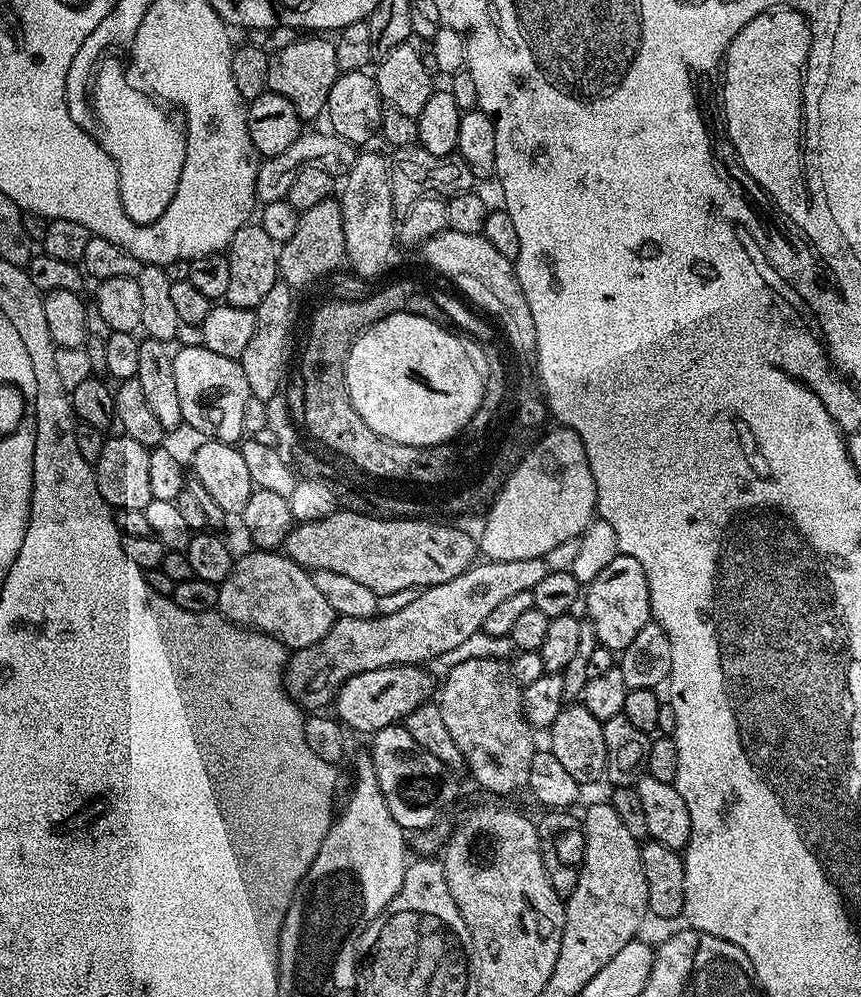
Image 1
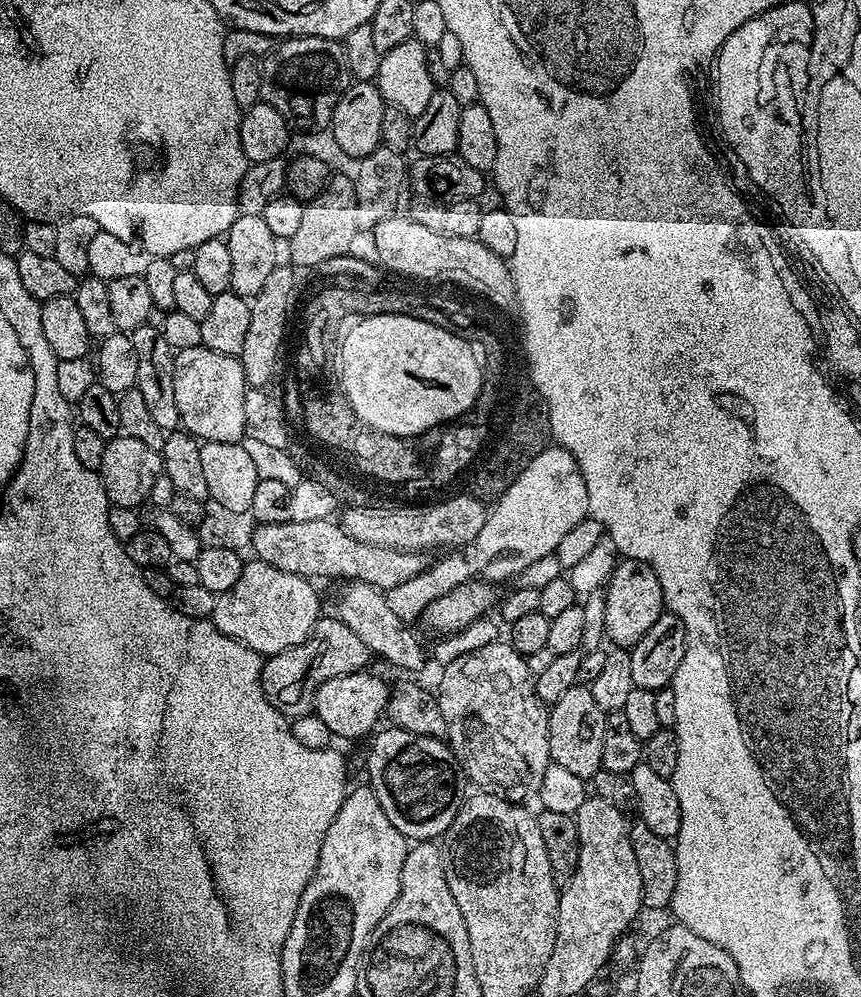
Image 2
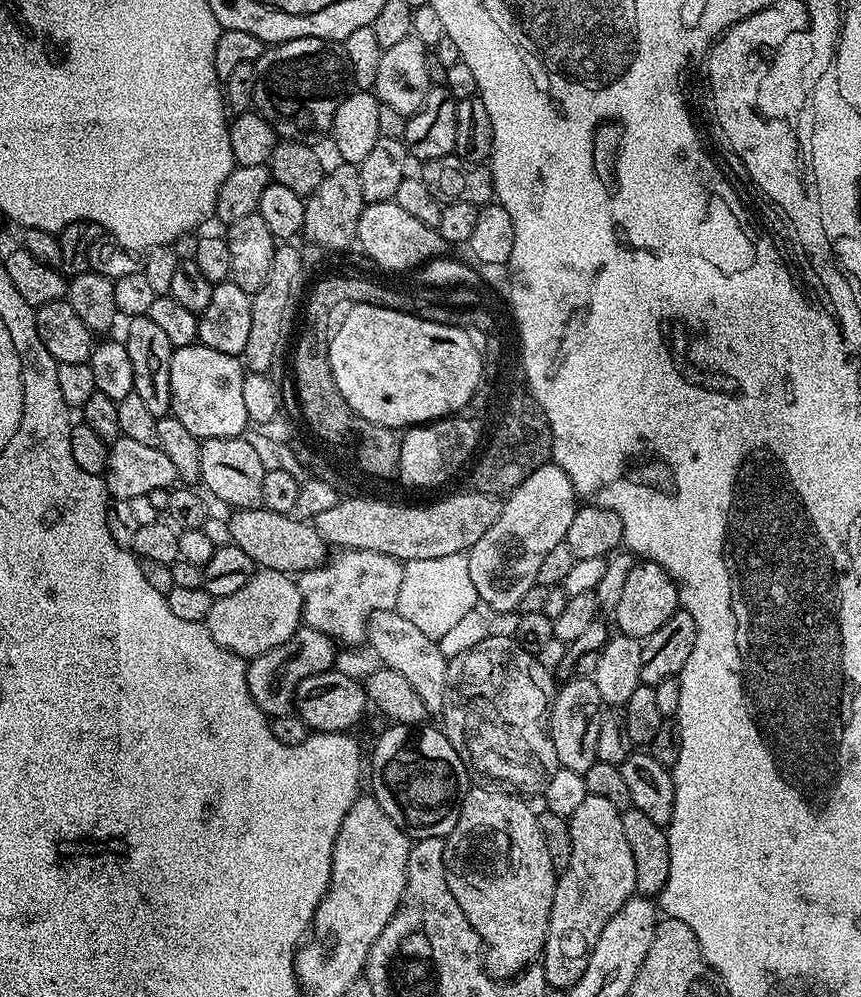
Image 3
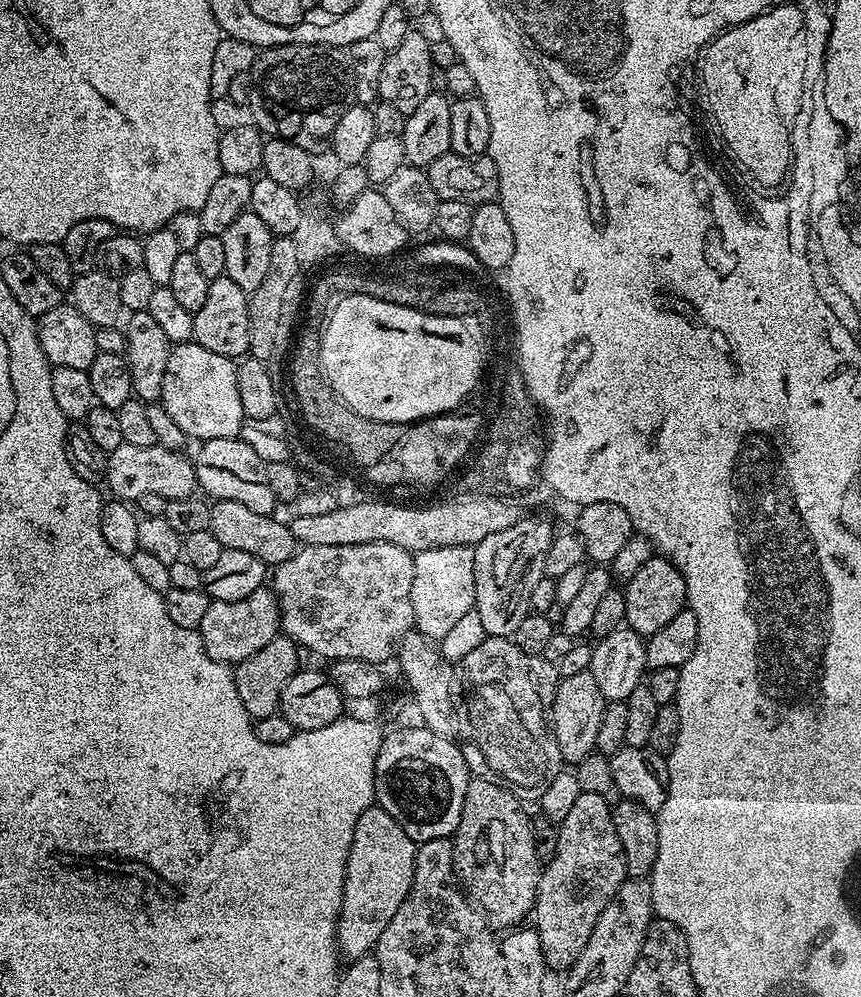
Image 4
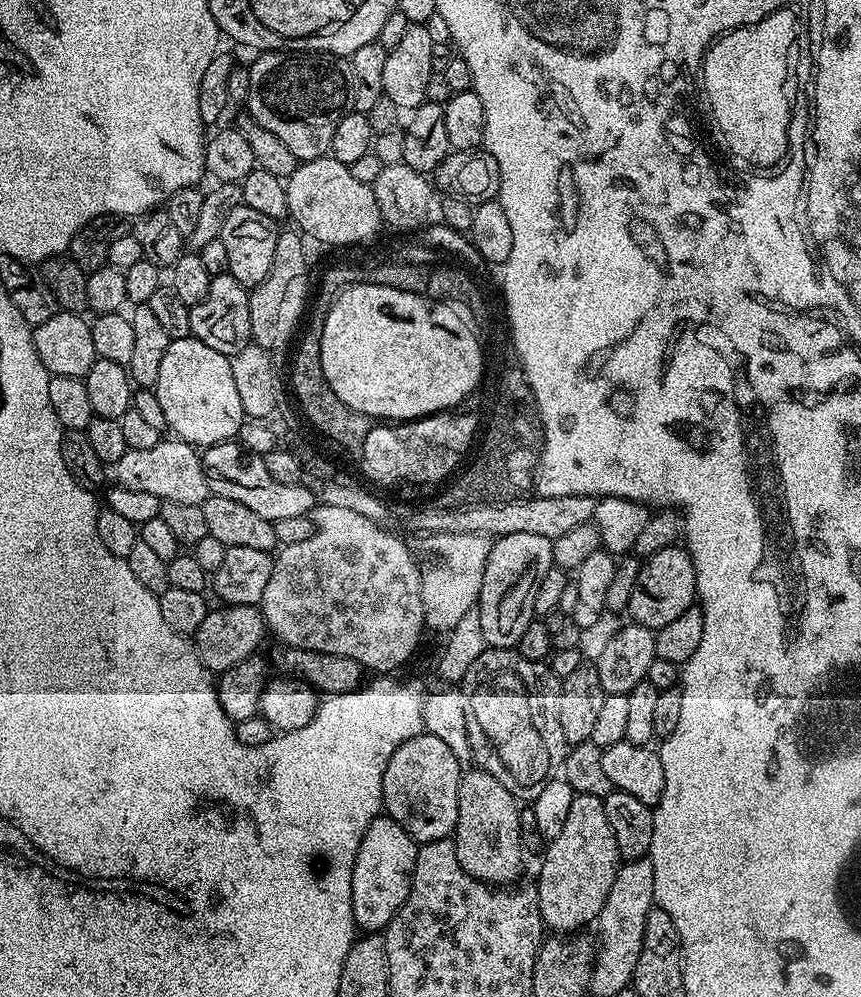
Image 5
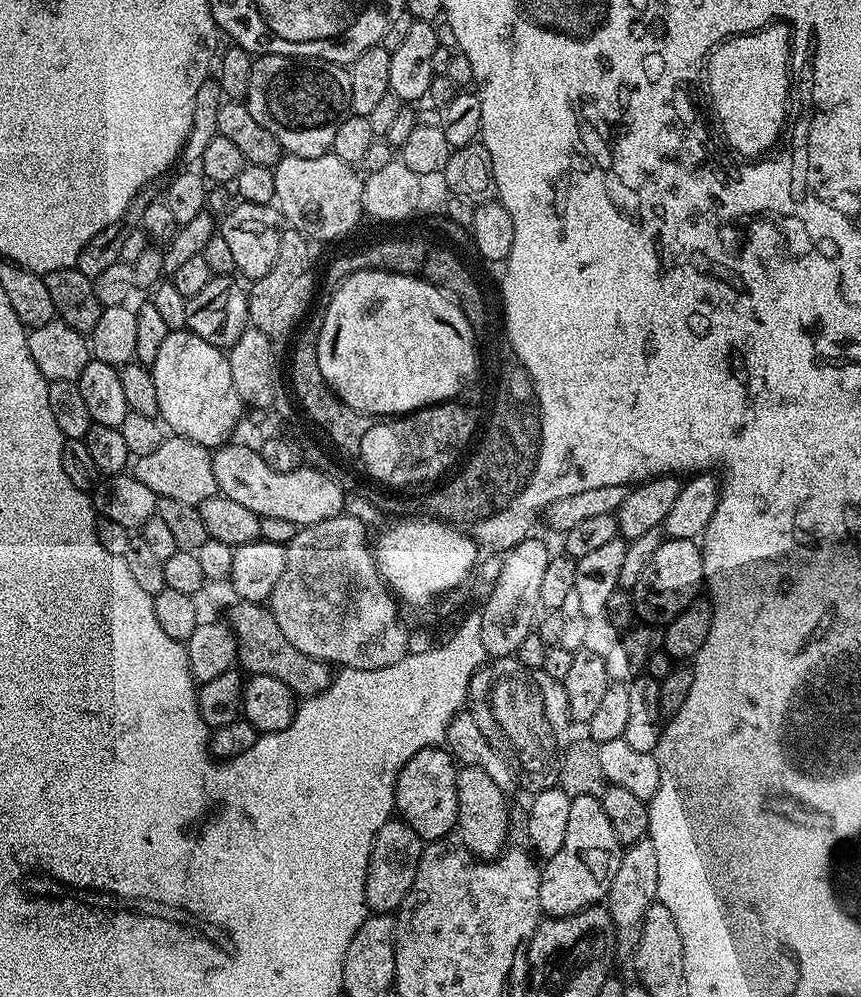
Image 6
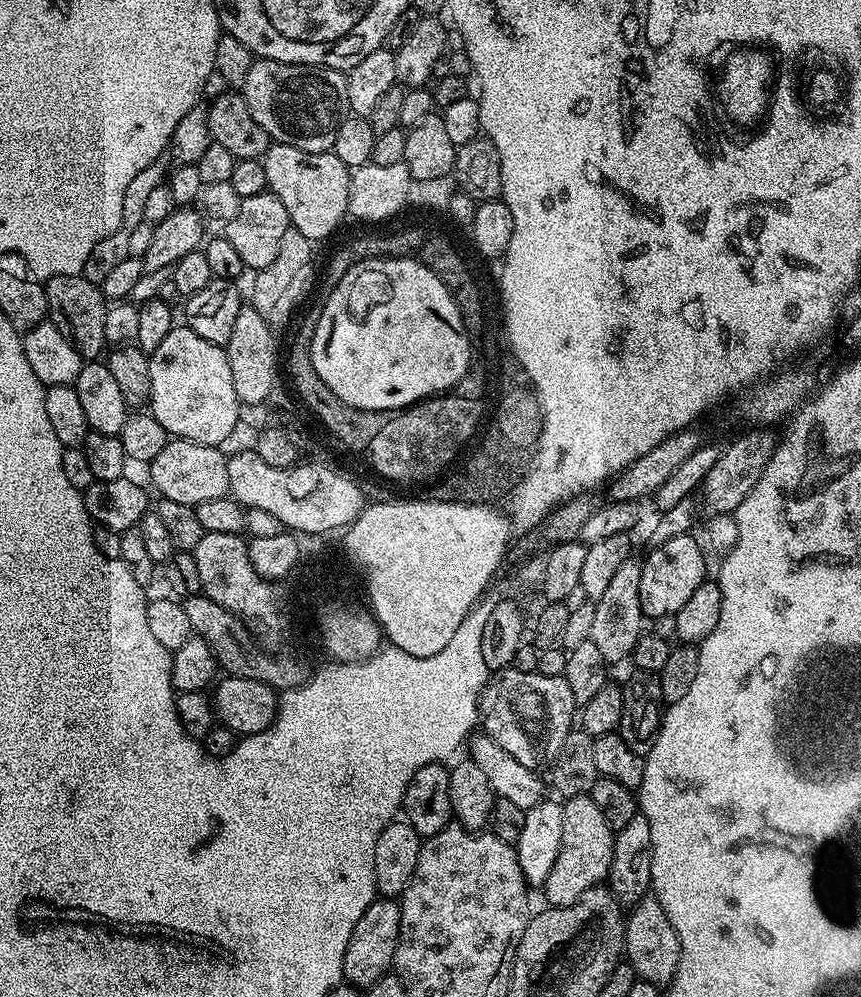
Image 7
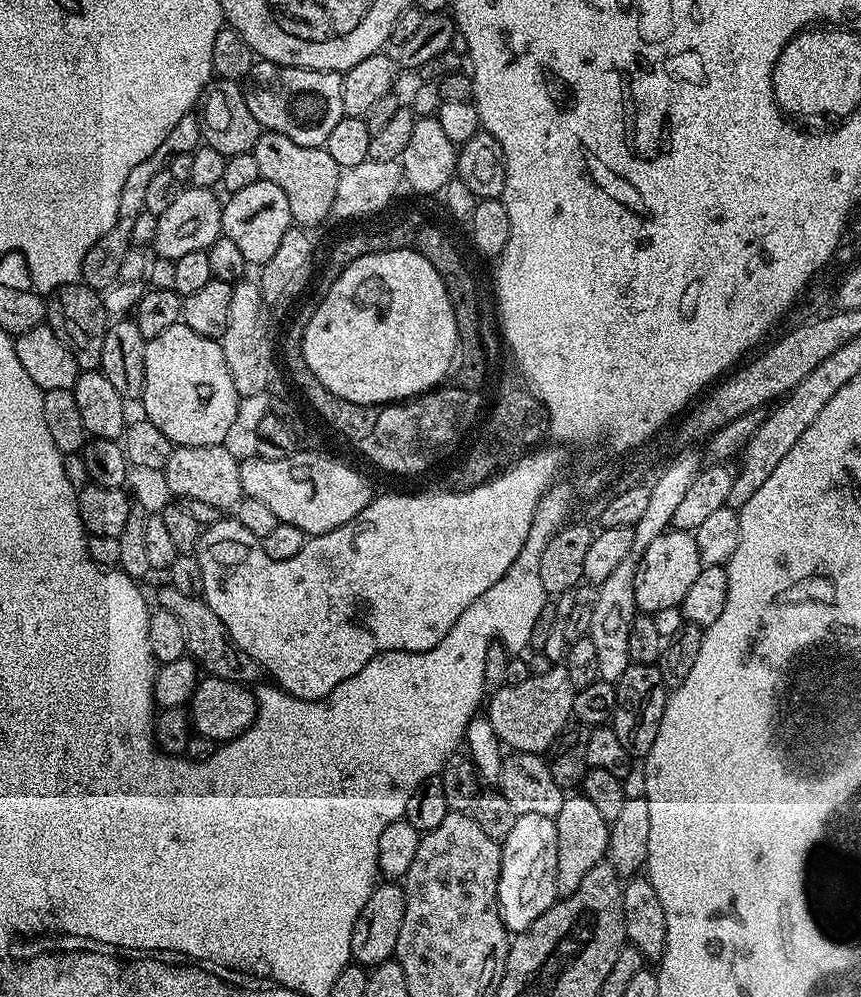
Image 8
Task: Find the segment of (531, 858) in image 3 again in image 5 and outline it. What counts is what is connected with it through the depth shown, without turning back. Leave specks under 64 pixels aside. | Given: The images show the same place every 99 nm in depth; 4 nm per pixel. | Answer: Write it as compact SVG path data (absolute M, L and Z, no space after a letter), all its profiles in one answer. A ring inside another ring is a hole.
M479 766L473 768L473 772L461 775L458 786L458 822L454 833L458 862L462 862L466 874L486 884L508 886L521 879L520 867L526 859L524 843L520 841L522 808L498 778Z

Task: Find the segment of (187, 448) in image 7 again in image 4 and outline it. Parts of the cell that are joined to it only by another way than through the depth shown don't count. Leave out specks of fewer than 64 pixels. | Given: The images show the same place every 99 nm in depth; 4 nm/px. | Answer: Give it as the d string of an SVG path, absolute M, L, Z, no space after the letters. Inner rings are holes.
M123 444L118 450L108 453L106 485L113 497L125 502L138 502L142 494L162 494L167 500L177 500L197 491L196 465L188 460L183 451L154 446L130 446Z

